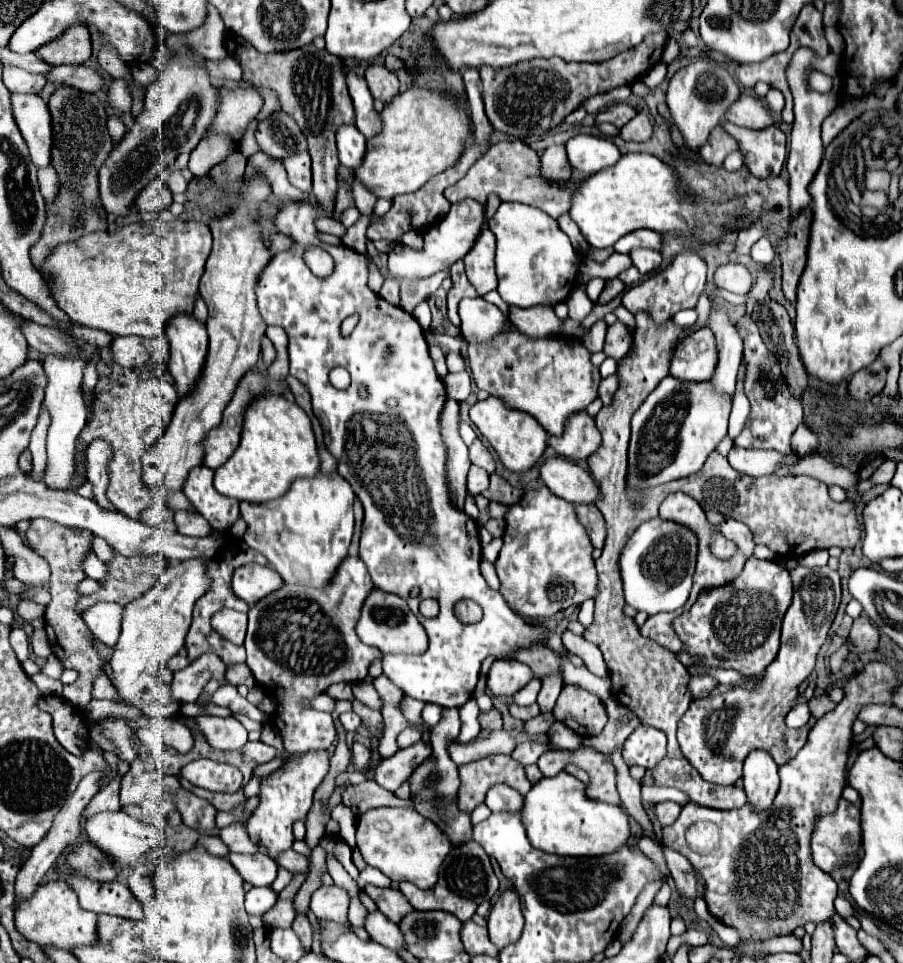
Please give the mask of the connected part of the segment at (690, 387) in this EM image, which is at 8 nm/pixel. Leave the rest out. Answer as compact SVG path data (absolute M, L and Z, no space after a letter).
M669 376L663 378L663 382L633 414L627 486L643 496L653 486L687 478L699 472L705 458L727 434L729 412L731 400L715 394L709 382L685 384Z

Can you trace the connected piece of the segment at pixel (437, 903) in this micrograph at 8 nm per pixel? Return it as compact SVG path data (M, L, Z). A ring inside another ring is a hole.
M471 840L461 848L451 848L451 852L445 858L445 872L441 872L437 886L433 886L431 890L419 890L411 882L399 882L397 888L403 892L403 896L415 910L443 910L455 914L461 922L465 922L475 914L477 906L483 900L493 898L493 894L499 888L499 882L491 868L489 856L481 850L481 846L477 846L477 842Z

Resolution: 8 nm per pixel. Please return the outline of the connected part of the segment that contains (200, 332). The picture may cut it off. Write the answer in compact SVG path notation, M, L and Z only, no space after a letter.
M177 314L165 328L169 340L169 372L177 384L179 396L185 396L197 382L205 354L207 328L193 314Z

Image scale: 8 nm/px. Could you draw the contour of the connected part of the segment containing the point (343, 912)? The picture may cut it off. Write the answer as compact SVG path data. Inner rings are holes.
M321 886L319 890L313 892L309 908L319 920L333 920L347 924L347 906L349 906L349 896L345 890L337 886Z

